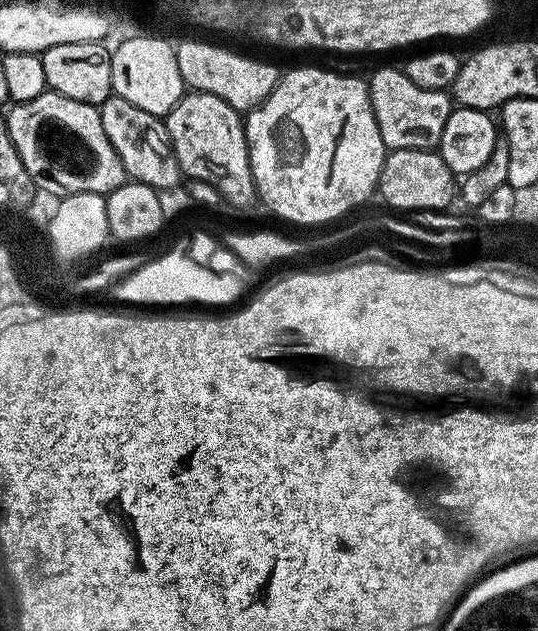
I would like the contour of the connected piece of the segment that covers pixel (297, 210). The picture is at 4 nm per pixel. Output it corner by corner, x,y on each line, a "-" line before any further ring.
293,67
286,75
284,72
278,78
273,92
260,105
248,112
244,116
243,122
245,124
245,140
249,146
253,183
257,187
257,193
264,194
267,201
265,207
271,205
275,208
273,215
277,219
286,219
289,223
312,225
316,220
328,219
330,216
337,215
338,211
343,211
349,215
349,204
357,203
358,199
361,199
365,194
378,190
387,148
379,133
379,125
375,121
375,113
369,100
369,84
364,78
356,79
353,75
340,75
337,71
324,71
321,67

